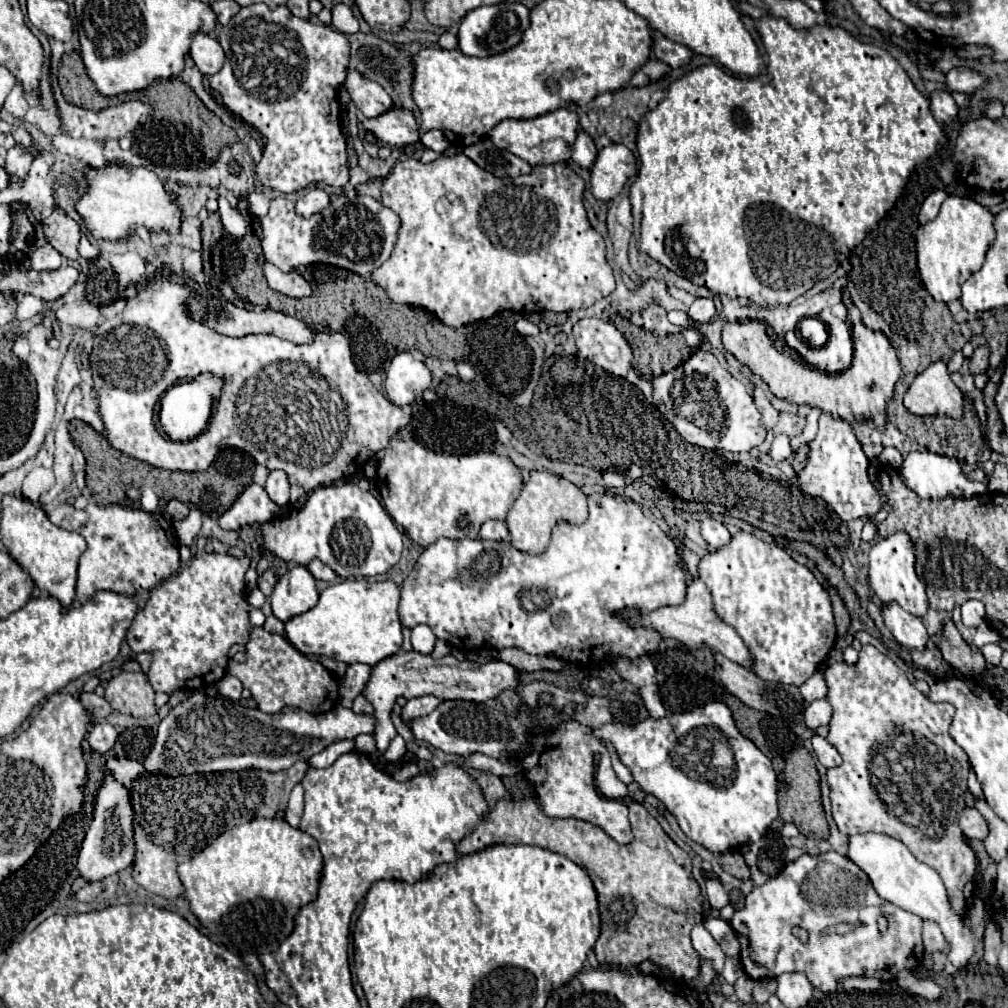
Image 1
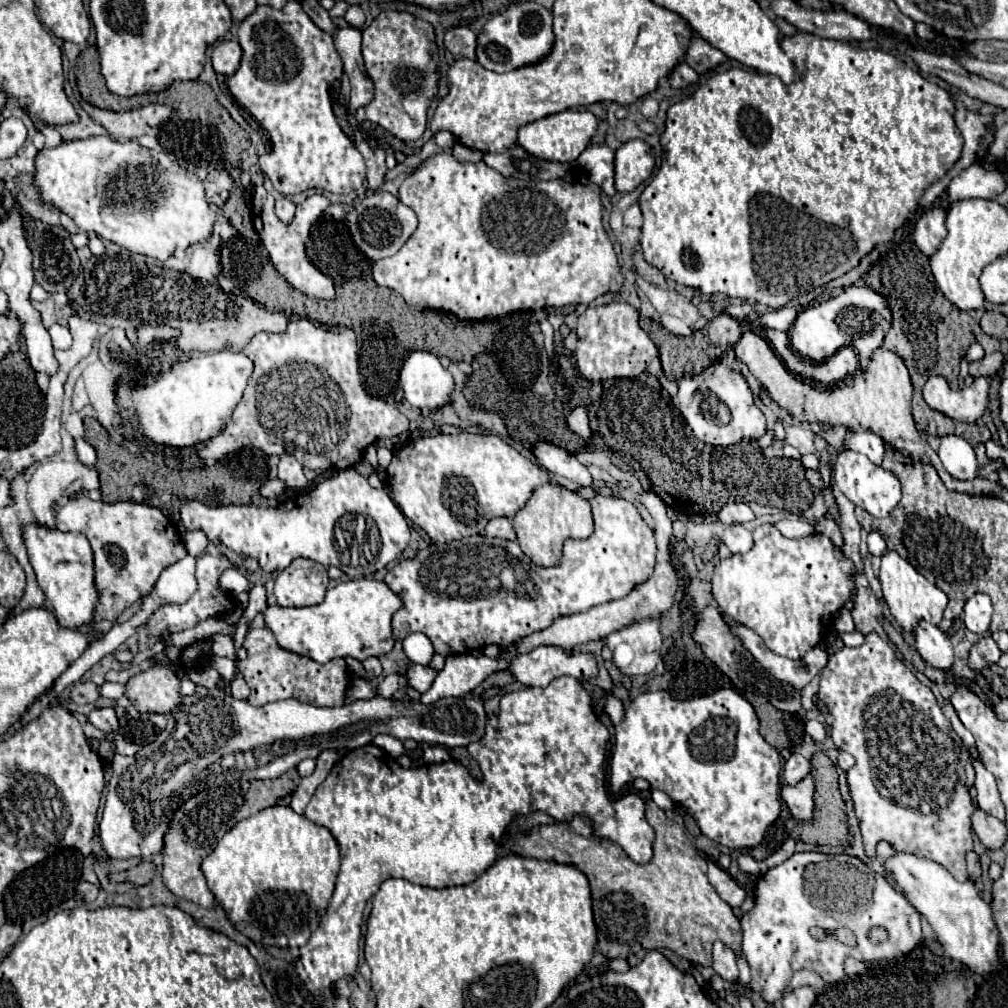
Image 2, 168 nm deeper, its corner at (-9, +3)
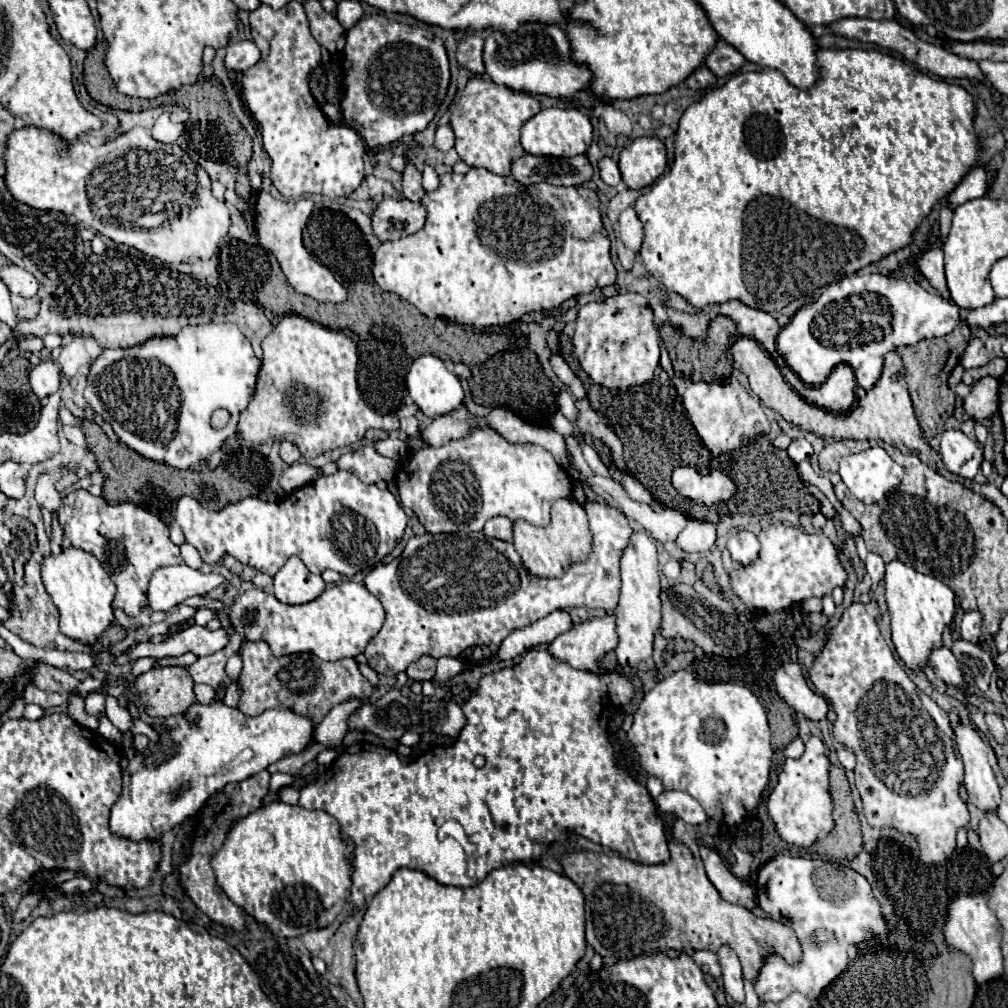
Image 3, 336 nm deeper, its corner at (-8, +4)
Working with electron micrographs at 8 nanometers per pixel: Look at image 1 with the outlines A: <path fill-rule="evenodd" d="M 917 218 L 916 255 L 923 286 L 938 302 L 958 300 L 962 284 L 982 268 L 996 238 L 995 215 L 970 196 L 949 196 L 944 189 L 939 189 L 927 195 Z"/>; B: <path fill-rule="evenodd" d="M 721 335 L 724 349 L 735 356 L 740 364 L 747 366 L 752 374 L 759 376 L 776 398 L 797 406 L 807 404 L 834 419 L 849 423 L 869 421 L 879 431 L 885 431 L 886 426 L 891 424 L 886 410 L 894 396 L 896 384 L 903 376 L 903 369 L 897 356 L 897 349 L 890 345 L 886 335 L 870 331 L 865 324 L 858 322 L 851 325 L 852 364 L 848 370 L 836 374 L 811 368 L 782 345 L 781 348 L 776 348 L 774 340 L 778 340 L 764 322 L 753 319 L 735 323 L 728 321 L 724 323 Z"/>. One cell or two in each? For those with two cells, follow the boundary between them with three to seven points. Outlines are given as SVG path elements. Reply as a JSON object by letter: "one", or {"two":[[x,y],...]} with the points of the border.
{"A":{"two":[[948,196],[941,202],[937,214],[931,220],[919,226]]},"B":"one"}

